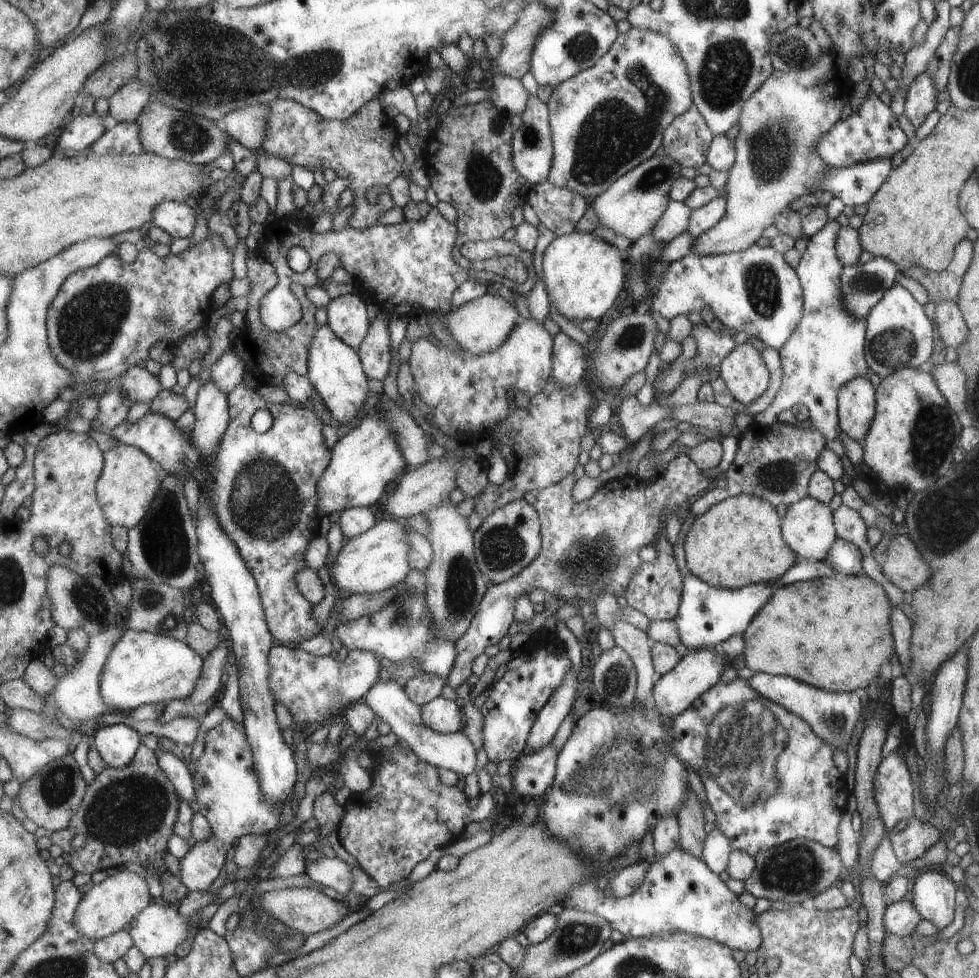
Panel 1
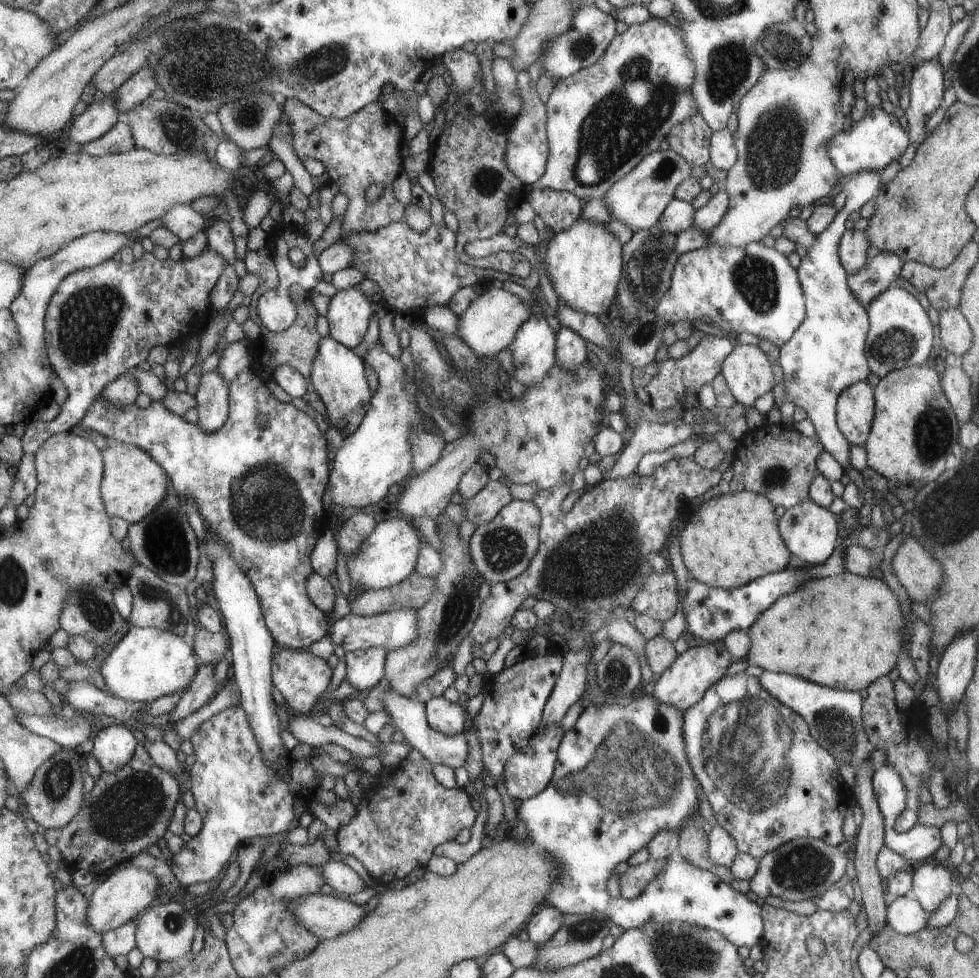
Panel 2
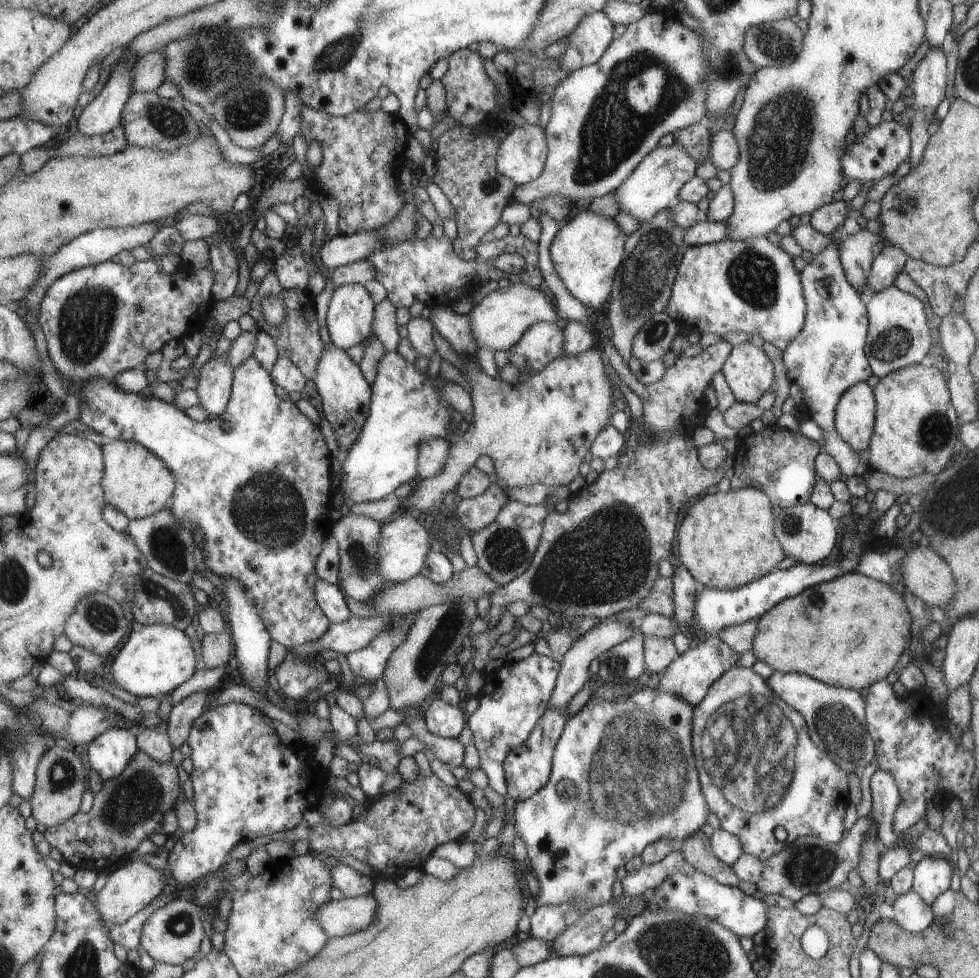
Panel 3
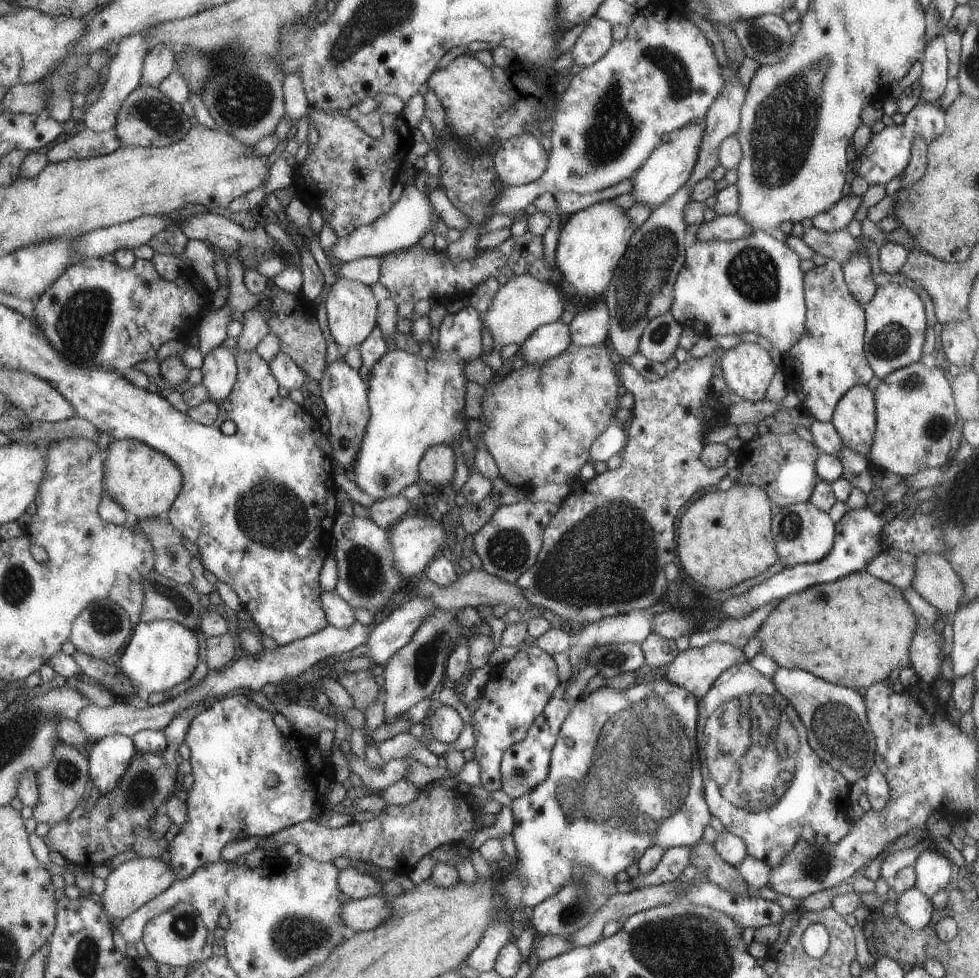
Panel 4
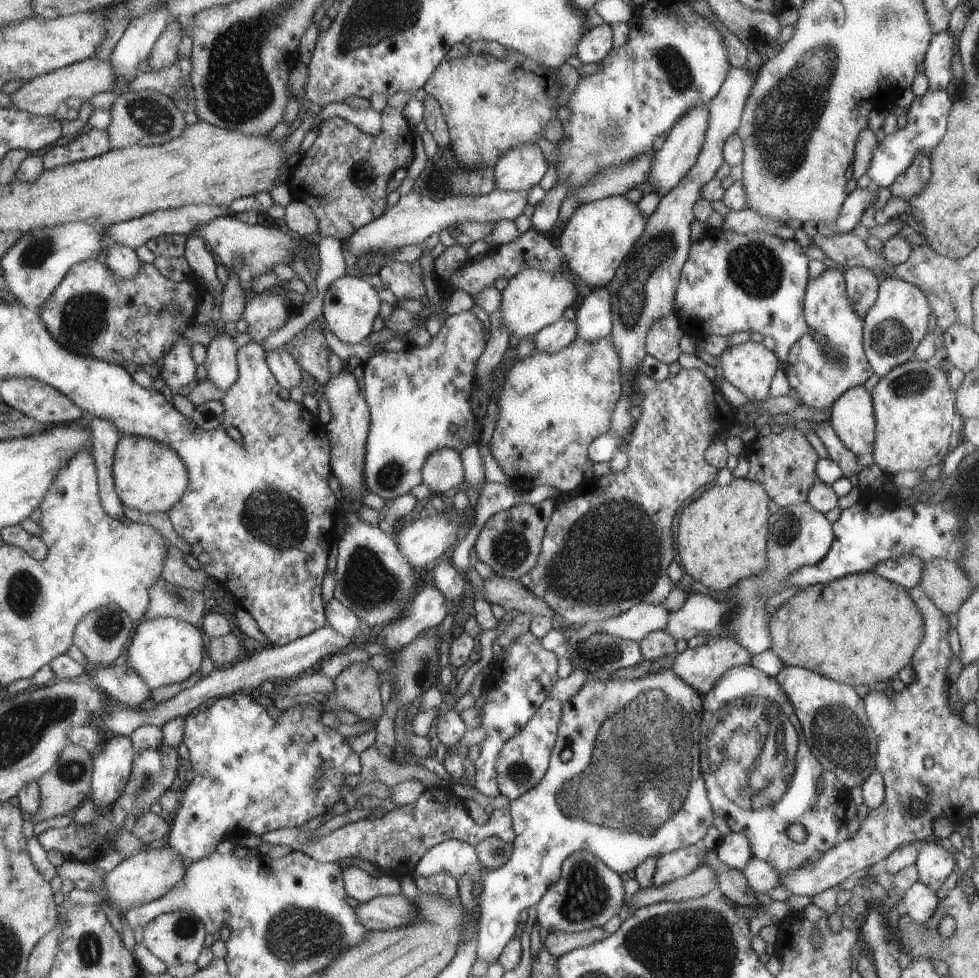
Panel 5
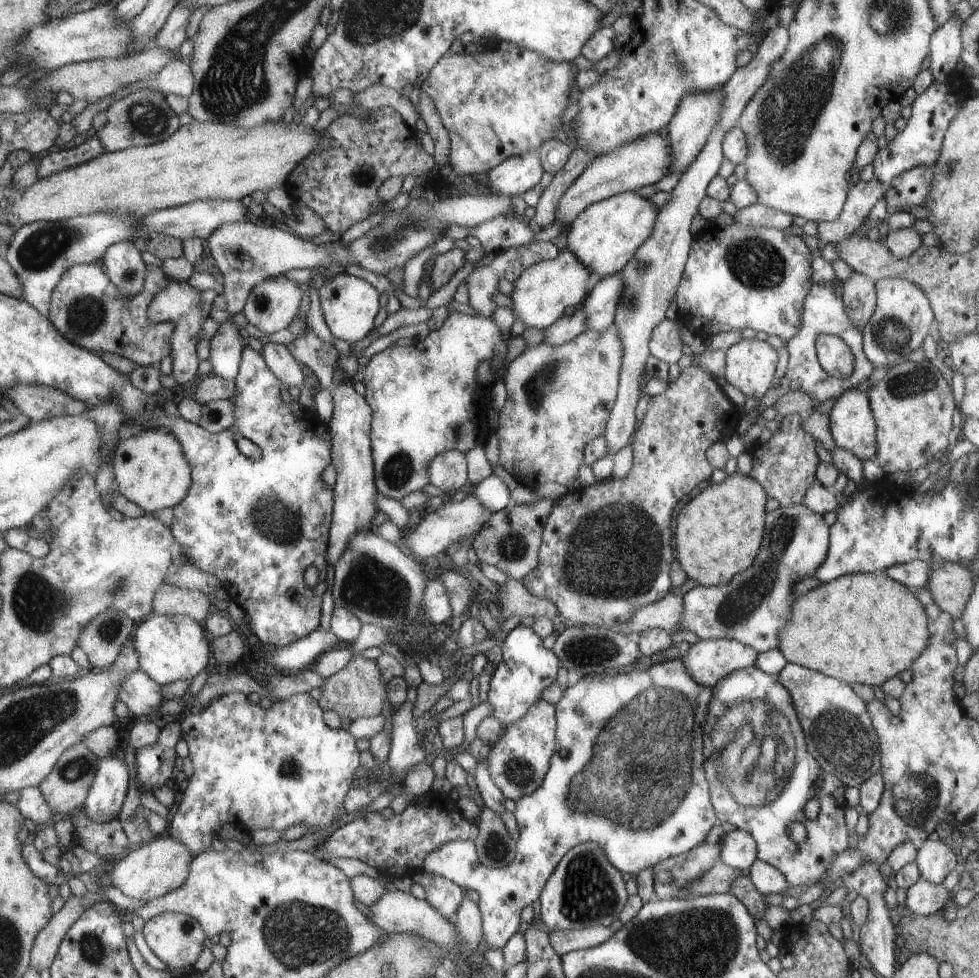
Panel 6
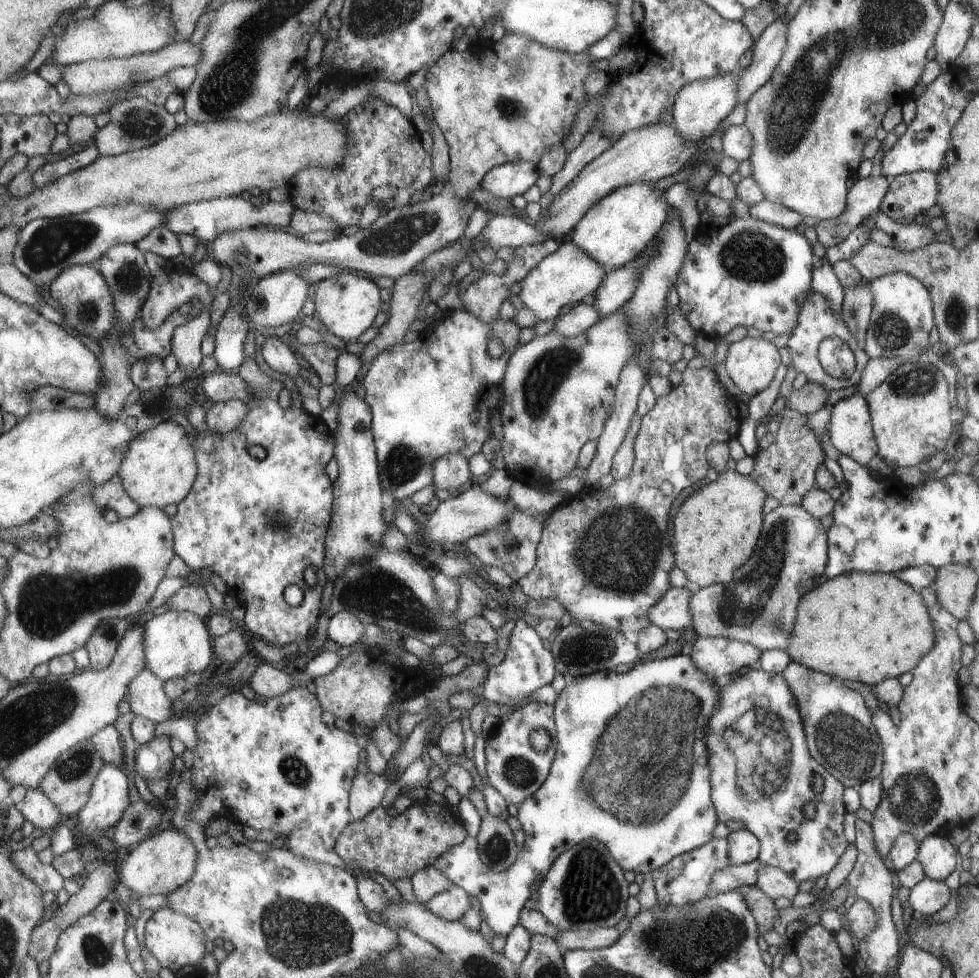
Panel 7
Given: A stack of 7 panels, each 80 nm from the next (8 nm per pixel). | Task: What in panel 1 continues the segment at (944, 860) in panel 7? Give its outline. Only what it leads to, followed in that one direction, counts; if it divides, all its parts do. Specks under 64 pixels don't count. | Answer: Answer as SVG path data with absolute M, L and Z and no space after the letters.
M923 867L913 883L912 904L923 920L930 920L941 930L953 919L953 894L957 888L937 867Z

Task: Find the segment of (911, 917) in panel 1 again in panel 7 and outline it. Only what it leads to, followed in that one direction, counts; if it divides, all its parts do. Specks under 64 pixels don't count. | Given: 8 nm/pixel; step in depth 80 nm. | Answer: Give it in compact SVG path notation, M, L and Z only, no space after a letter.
M923 877L909 889L908 902L915 915L928 916L954 898L953 892L947 888L945 881Z

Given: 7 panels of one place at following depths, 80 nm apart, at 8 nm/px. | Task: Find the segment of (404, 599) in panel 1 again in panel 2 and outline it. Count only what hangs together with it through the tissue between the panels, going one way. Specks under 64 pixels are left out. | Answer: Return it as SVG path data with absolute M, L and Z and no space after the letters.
M399 608L399 610L389 610L389 612L368 616L349 613L329 626L328 636L333 647L339 646L345 653L369 648L383 648L386 653L391 650L399 650L401 646L405 646L413 638L417 638L417 610Z

